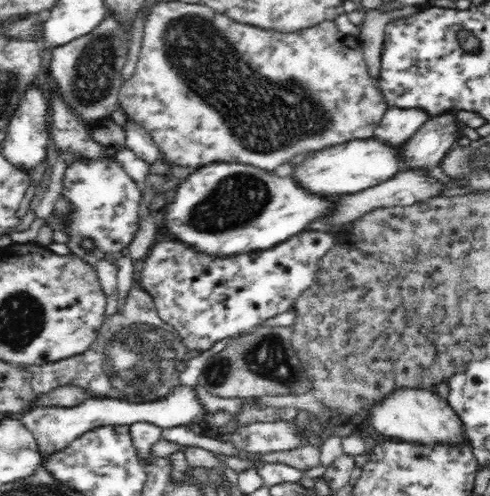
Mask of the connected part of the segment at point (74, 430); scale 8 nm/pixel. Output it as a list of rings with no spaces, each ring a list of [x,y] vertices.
[[[180,385],[168,392],[164,398],[158,400],[147,400],[143,403],[132,403],[117,398],[104,396],[103,398],[88,398],[72,408],[33,406],[20,418],[23,425],[33,434],[38,446],[47,456],[66,448],[78,435],[84,431],[102,425],[132,425],[138,422],[146,422],[162,428],[174,426],[190,426],[202,423],[208,416],[202,403],[196,397],[194,388]]]

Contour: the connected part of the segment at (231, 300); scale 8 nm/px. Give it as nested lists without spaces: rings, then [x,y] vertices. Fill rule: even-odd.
[[[304,230],[286,239],[286,242],[278,243],[269,249],[250,251],[230,257],[196,253],[183,242],[174,239],[161,241],[150,248],[139,264],[140,285],[138,283],[138,287],[152,295],[156,311],[166,327],[178,331],[178,335],[184,339],[184,345],[188,350],[196,349],[201,354],[223,338],[247,335],[267,318],[288,312],[299,294],[315,282],[319,260],[323,254],[327,253],[327,250],[331,249],[332,243],[336,242],[337,238],[336,233]]]

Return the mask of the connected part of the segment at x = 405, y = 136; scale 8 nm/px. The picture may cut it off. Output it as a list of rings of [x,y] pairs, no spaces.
[[[388,107],[372,138],[384,145],[398,147],[406,143],[428,119],[428,114],[420,109]]]

